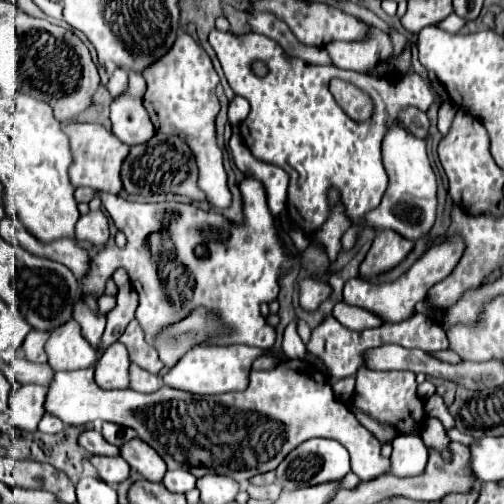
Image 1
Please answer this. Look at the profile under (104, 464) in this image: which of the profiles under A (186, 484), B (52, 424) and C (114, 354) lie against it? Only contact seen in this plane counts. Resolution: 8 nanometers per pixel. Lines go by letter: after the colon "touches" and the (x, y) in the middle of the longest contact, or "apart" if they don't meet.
A: apart
B: apart
C: apart

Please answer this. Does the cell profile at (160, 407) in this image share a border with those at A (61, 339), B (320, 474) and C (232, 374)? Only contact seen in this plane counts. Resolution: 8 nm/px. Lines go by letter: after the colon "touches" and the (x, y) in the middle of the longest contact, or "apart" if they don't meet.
A: touches (74, 369)
B: touches (320, 437)
C: touches (209, 394)

